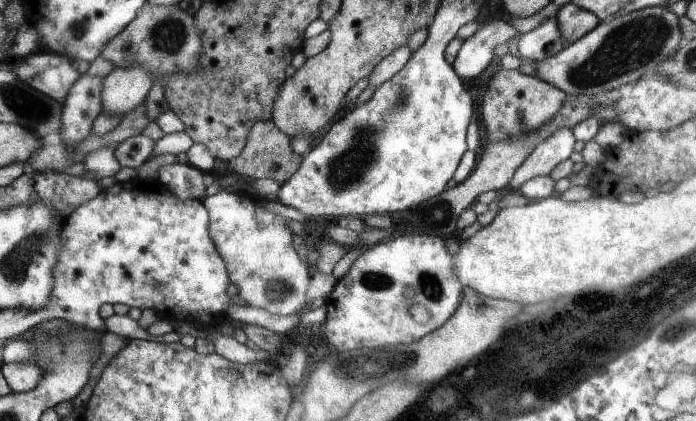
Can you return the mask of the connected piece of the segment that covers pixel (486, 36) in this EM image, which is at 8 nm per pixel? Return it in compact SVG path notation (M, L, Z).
M489 18L476 30L476 33L466 38L456 52L452 62L453 70L465 80L475 78L495 59L491 53L494 46L503 43L515 34L513 27L497 18Z

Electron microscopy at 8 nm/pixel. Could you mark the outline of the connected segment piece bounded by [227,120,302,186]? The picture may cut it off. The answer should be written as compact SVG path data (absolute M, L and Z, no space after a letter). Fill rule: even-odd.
M269 120L256 122L252 126L247 134L244 149L232 158L227 166L231 172L250 178L251 182L256 178L271 178L281 186L300 168L301 159L302 157L292 150L288 135Z

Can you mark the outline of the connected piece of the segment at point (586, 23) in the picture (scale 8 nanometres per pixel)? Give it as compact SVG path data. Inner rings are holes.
M571 2L562 4L554 17L557 19L560 37L564 39L563 47L579 40L585 33L595 29L600 22L596 15Z

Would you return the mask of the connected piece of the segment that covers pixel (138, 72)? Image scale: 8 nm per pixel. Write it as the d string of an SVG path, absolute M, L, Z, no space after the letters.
M115 67L104 82L103 113L117 114L122 118L145 100L151 85L152 76L145 67Z

